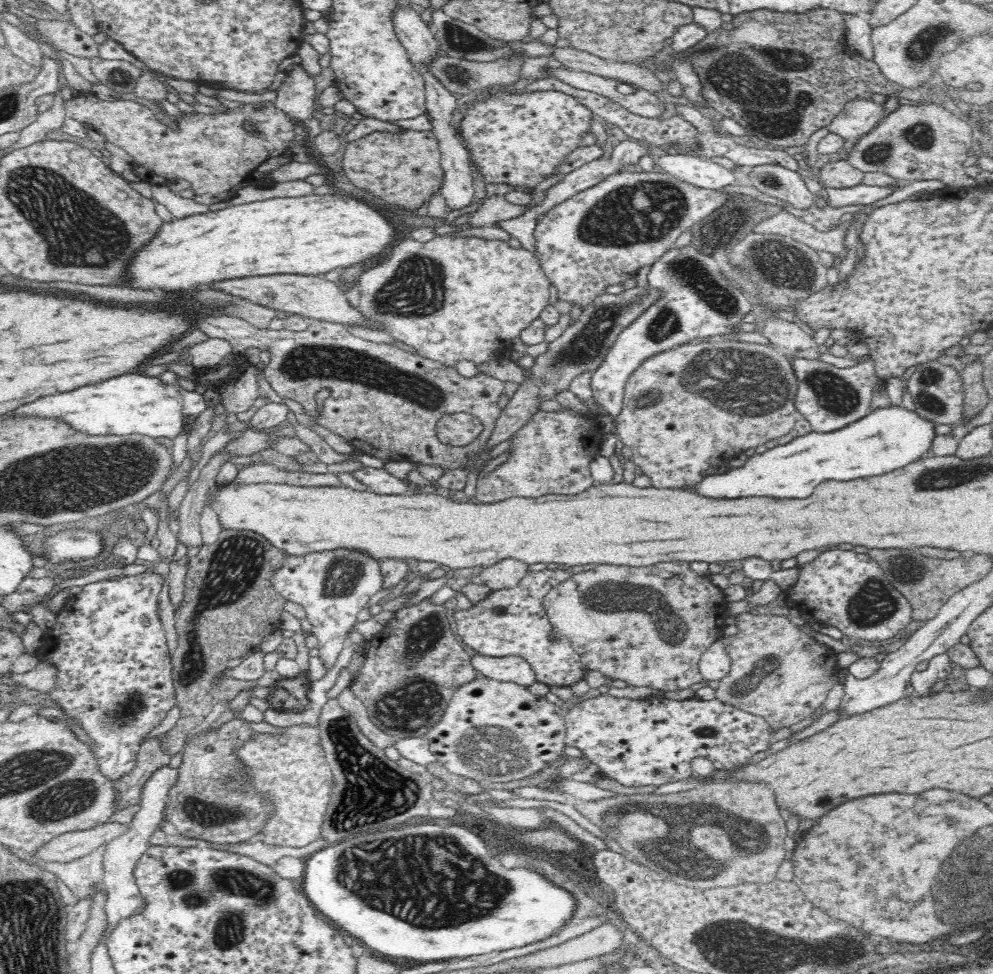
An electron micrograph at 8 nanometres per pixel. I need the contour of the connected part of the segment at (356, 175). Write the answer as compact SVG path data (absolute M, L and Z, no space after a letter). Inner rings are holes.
M431 130L373 131L346 146L342 166L342 175L354 186L415 213L423 202L428 203L433 192L439 191L444 175L439 144Z

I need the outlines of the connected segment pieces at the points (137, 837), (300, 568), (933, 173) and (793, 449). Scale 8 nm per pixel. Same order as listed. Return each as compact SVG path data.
M163 766L152 773L152 776L146 781L141 792L140 810L136 812L130 822L129 829L121 835L111 839L106 844L103 854L103 874L102 884L107 891L105 911L108 917L107 930L110 932L122 918L128 918L136 913L144 904L144 897L140 894L139 886L135 883L135 866L140 857L148 850L153 837L156 835L158 827L164 822L164 810L168 800L168 790L176 784L178 771L174 768Z
M336 549L306 556L285 556L283 565L273 574L271 583L286 600L301 604L318 639L318 658L326 672L337 662L348 644L349 630L357 624L358 612L368 604L370 596L382 589L379 561L360 551Z
M937 98L932 102L916 102L915 105L896 106L892 112L885 114L868 134L863 134L853 146L846 151L846 162L862 173L882 172L897 182L914 182L921 180L937 180L950 187L973 188L977 183L966 176L962 163L969 157L973 145L972 127L953 113L938 104Z
M895 405L872 409L870 414L849 426L833 432L810 432L792 439L786 444L774 446L764 454L752 454L740 467L729 468L720 473L708 475L696 486L700 496L708 498L744 498L744 496L770 496L770 498L808 498L822 480L854 480L862 476L874 476L902 468L930 450L934 440L934 424L918 413Z

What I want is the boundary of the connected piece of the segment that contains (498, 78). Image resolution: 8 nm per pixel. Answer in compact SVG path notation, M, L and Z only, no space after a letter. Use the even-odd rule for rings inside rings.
M513 49L506 56L490 62L478 62L477 60L466 60L465 58L452 58L448 56L438 56L424 62L424 67L428 73L434 75L451 93L455 95L468 94L477 90L486 92L488 89L496 86L508 86L520 78L522 64L526 59L523 50Z

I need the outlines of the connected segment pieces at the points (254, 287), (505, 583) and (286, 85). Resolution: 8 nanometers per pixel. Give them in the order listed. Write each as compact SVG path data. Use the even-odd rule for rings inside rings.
M267 274L267 276L256 276L254 278L230 278L224 282L212 284L214 290L222 290L253 303L276 309L290 314L302 315L309 321L328 321L331 323L362 324L370 328L377 328L378 323L370 323L362 317L359 309L354 309L348 303L343 288L334 282L320 280L318 276L304 274Z
M504 558L492 566L482 568L480 580L491 590L512 588L526 576L528 566L516 558Z
M291 64L283 71L285 76L276 90L274 104L296 122L312 118L316 81L301 64Z

